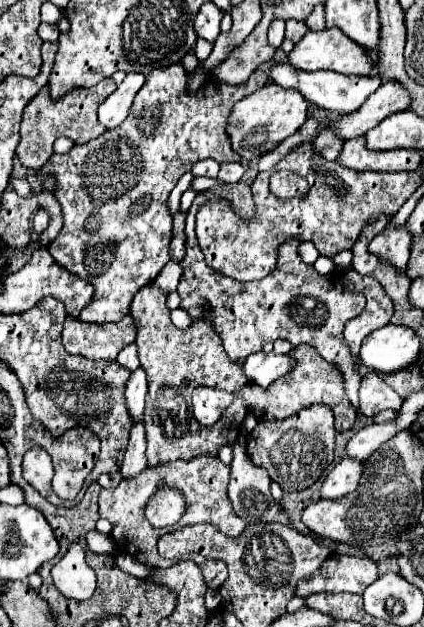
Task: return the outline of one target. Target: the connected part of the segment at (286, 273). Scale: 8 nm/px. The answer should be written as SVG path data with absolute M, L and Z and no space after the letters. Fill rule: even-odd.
M233 183L233 185L217 185L213 189L201 191L187 213L187 253L183 261L179 263L183 269L181 281L179 281L179 297L181 297L181 309L189 313L191 319L201 317L201 305L203 301L209 301L213 307L213 325L219 337L223 339L225 353L237 361L245 359L251 353L259 353L265 343L271 343L275 339L287 339L291 345L309 343L313 345L319 355L331 363L335 363L341 373L345 375L345 389L349 395L349 401L357 407L359 397L359 365L353 361L349 347L343 339L343 327L349 319L357 317L365 309L365 297L363 293L351 293L343 291L341 279L335 275L321 275L315 273L313 265L307 265L299 257L299 239L287 239L279 247L279 259L277 267L261 281L241 283L235 281L215 269L211 269L205 263L205 257L197 245L195 237L195 215L199 207L211 199L227 199L235 207L235 212L245 221L249 221L255 215L255 204L252 199L251 187L245 183ZM247 201L247 203L245 203Z

